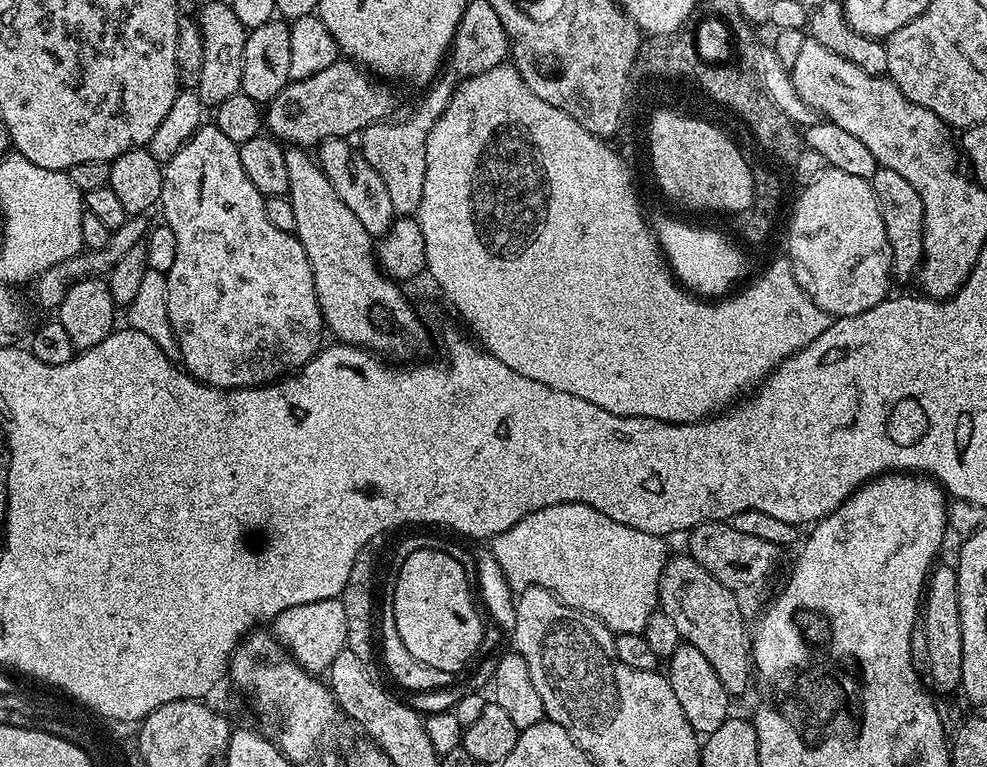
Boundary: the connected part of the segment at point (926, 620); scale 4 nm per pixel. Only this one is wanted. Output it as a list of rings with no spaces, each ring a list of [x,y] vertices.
[[[937,563],[931,569],[922,597],[922,628],[924,624],[924,652],[928,655],[928,676],[937,693],[957,691],[962,678],[962,622],[958,606],[958,578],[951,563]]]

